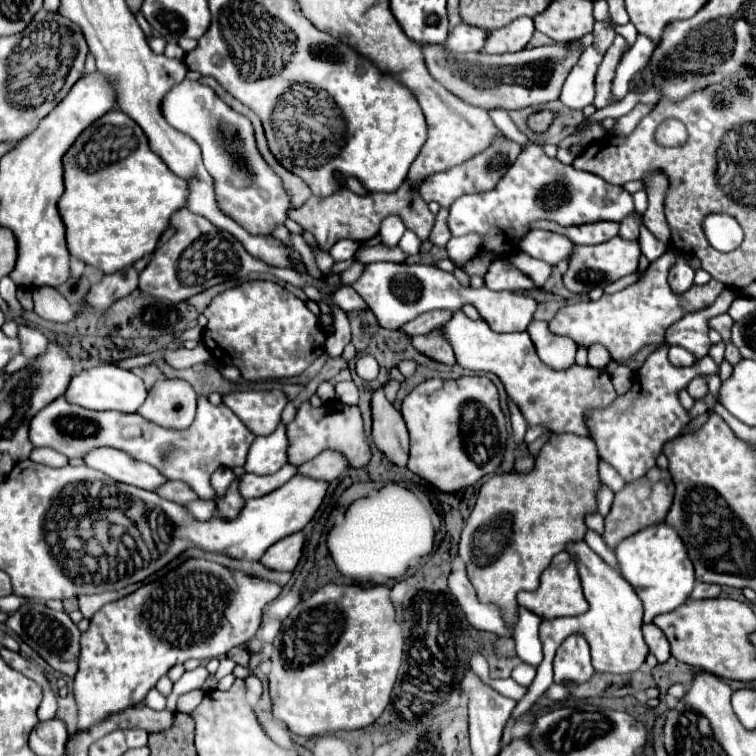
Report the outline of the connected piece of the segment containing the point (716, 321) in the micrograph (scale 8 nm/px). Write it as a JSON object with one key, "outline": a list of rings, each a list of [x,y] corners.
{"outline":[[[726,314],[726,316],[716,316],[716,318],[710,320],[710,328],[718,330],[724,342],[730,342],[730,334],[732,334],[730,330],[732,330],[732,324],[734,324],[734,320],[732,320],[728,314]]]}

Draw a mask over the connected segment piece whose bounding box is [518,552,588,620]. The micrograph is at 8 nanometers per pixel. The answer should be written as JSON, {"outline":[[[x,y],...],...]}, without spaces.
{"outline":[[[560,552],[552,558],[550,566],[544,570],[542,578],[540,578],[540,586],[534,592],[520,592],[518,594],[518,604],[522,608],[528,608],[530,612],[536,612],[540,618],[558,618],[558,616],[580,616],[588,610],[588,602],[582,594],[582,584],[580,584],[580,576],[576,570],[574,560],[570,558],[570,554]]]}

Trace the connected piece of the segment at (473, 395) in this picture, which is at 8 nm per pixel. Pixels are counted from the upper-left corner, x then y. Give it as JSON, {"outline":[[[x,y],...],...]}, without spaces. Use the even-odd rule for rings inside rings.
{"outline":[[[462,376],[458,380],[426,380],[404,398],[400,412],[410,432],[408,468],[442,492],[456,492],[460,488],[476,484],[486,474],[492,474],[504,456],[508,438],[506,416],[500,408],[498,388],[486,376]],[[462,414],[474,414],[474,418],[470,420]]]}

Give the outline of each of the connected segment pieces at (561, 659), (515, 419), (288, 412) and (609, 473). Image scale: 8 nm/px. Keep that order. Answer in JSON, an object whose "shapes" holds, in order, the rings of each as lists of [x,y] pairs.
{"shapes":[[[[580,634],[568,636],[554,658],[554,682],[564,686],[576,686],[588,682],[594,674],[590,664],[588,642]]],[[[508,398],[510,402],[510,410],[512,410],[512,436],[514,436],[514,442],[516,444],[522,444],[524,442],[524,432],[526,432],[526,420],[522,418],[522,414],[518,412],[518,408],[514,406],[514,402]]],[[[289,403],[284,408],[278,428],[270,436],[260,436],[250,446],[248,460],[244,464],[246,472],[254,474],[274,474],[284,464],[288,464],[288,434],[286,426],[294,419],[296,407]]],[[[600,462],[600,466],[598,466],[598,472],[600,472],[600,480],[604,482],[604,484],[608,484],[614,492],[618,492],[626,482],[622,480],[622,476],[616,472],[616,468],[614,466],[610,466],[608,462]]]]}

